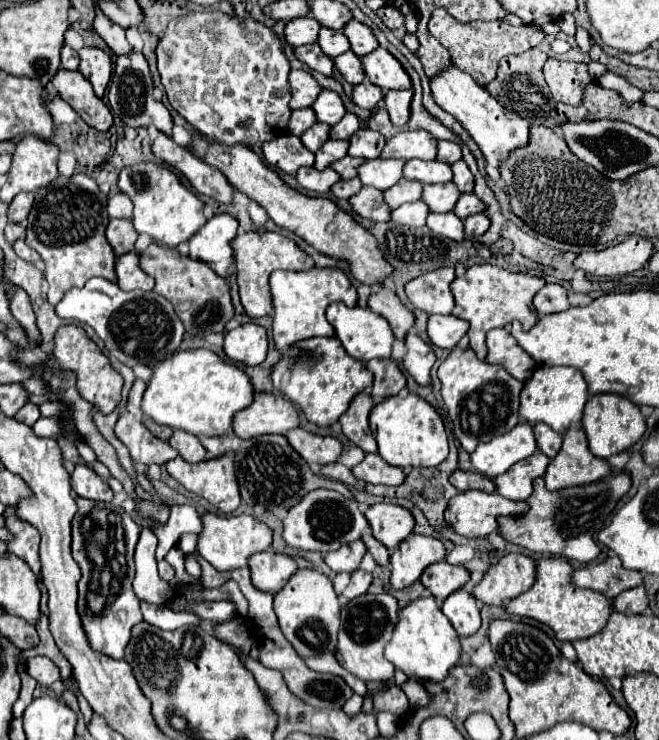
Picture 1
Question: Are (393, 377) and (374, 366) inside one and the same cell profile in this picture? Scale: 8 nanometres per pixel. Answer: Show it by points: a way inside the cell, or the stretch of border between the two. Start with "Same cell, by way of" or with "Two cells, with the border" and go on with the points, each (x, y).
Same cell, by way of (390, 366)

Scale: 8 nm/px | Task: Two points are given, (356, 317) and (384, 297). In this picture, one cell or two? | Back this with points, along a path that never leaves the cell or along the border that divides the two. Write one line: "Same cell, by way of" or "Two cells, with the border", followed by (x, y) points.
Two cells, with the border (367, 307), (389, 322), (389, 326), (396, 339)

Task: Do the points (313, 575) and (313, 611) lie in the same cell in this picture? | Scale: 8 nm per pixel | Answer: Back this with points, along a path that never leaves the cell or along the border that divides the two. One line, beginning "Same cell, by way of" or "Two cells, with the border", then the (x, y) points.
Same cell, by way of (310, 593)

